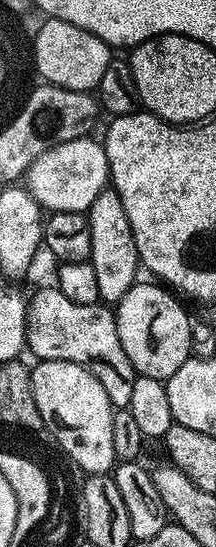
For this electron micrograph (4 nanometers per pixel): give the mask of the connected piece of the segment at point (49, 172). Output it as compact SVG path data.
M83 137L72 141L64 141L63 143L55 143L47 147L40 157L36 157L36 161L32 164L30 170L26 172L24 183L30 196L38 202L39 207L47 212L81 211L86 213L89 212L92 201L96 201L98 194L107 190L109 179L110 166L106 160L105 146L99 140L97 143L94 137Z

